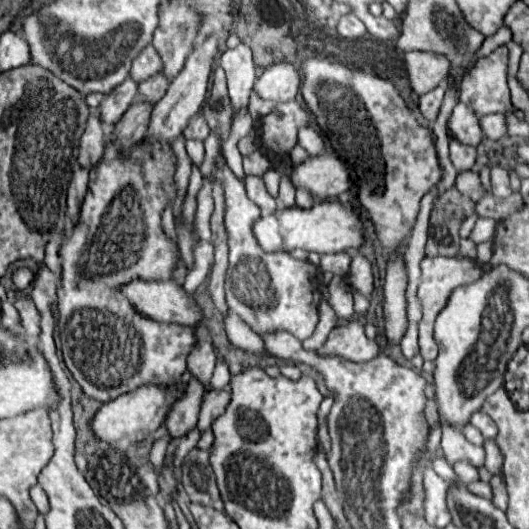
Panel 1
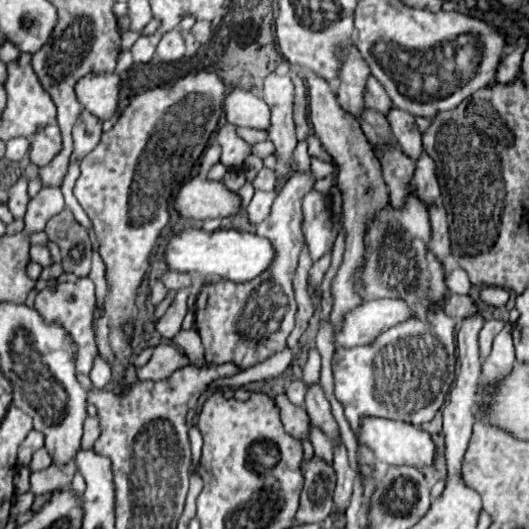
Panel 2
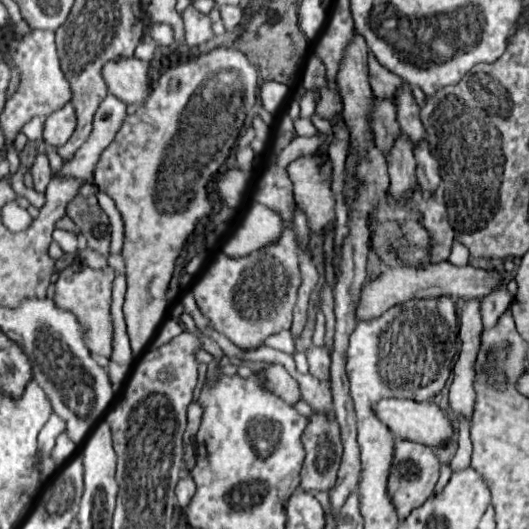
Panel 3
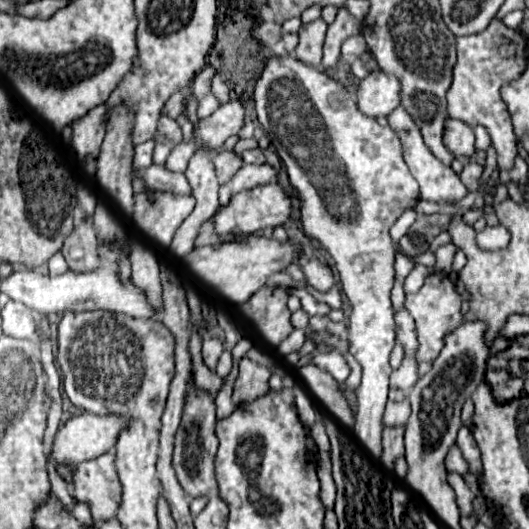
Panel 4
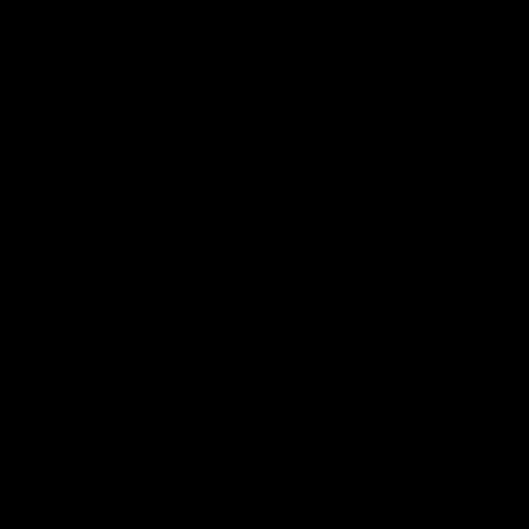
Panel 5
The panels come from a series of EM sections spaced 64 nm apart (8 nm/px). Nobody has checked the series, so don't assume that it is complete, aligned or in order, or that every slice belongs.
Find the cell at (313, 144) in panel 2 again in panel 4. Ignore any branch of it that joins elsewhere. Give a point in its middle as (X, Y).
(170, 129)

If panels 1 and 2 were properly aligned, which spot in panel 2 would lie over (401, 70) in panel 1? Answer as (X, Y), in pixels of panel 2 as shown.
(115, 92)

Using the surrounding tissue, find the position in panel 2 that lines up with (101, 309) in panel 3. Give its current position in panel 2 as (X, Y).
(79, 325)

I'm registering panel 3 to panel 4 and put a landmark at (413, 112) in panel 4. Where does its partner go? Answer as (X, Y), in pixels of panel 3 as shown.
(99, 99)

